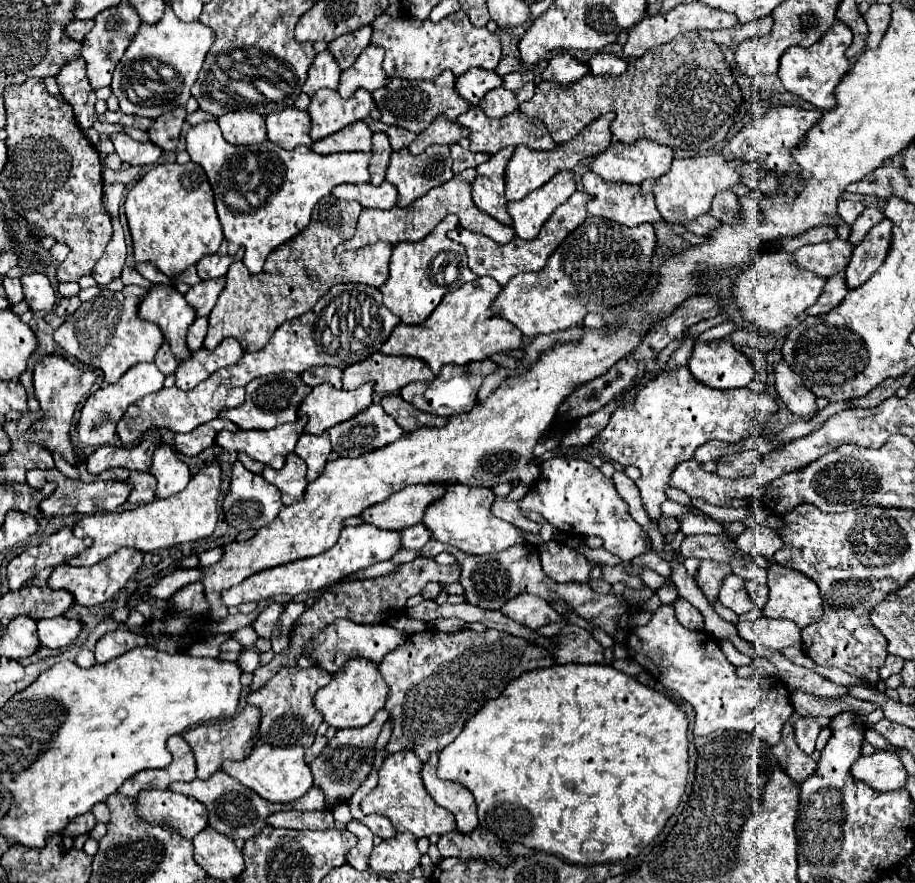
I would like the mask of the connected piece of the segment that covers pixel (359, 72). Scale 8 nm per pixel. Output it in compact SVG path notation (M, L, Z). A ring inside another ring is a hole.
M369 45L357 61L341 73L339 81L339 95L349 97L355 93L355 89L363 87L367 91L375 91L387 83L387 75L383 73L383 47L379 45Z

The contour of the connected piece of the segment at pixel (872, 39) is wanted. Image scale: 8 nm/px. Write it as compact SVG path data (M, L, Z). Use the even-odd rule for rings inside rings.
M873 3L869 11L863 15L869 25L869 37L867 37L867 49L877 49L889 23L891 23L891 7Z

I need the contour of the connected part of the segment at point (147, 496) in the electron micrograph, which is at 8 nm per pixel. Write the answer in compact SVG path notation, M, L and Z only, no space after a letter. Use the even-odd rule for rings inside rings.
M130 471L127 483L132 483L133 491L129 495L131 503L149 503L155 499L157 481L149 472Z

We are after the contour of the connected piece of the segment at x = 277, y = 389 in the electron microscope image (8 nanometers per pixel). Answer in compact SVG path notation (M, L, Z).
M279 373L279 375L259 377L247 385L245 403L241 407L223 409L223 413L219 413L219 417L233 421L241 429L271 429L275 425L295 421L297 409L309 393L311 393L311 387L303 385L301 375L297 375L297 373Z

